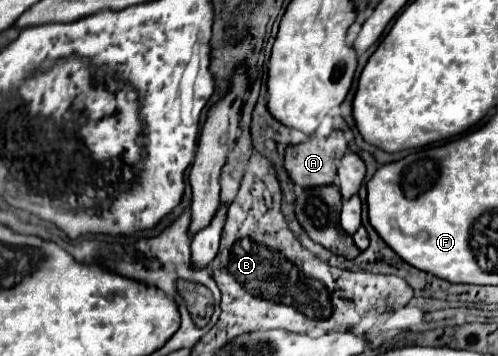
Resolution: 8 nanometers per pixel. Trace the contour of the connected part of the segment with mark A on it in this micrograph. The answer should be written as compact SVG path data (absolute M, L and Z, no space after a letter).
M332 131L328 137L312 135L300 145L286 147L286 169L300 187L330 185L336 177L336 159L346 151L342 131Z

